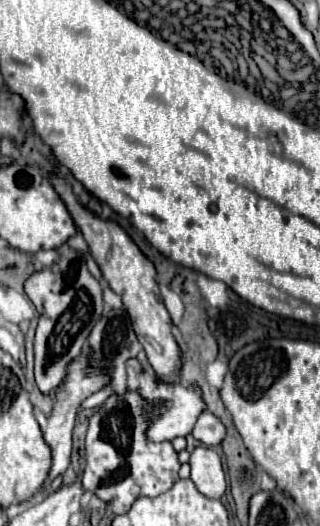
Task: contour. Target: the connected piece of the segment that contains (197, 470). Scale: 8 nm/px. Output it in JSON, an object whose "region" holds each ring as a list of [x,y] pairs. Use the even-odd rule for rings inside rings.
{"region":[[[198,446],[190,454],[192,482],[208,498],[222,498],[226,492],[226,476],[222,470],[222,460],[212,448]]]}

